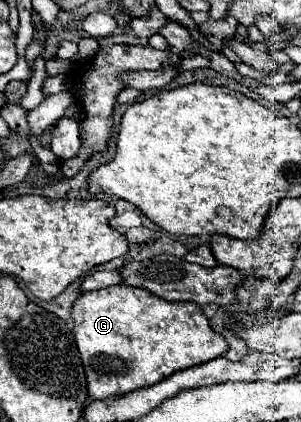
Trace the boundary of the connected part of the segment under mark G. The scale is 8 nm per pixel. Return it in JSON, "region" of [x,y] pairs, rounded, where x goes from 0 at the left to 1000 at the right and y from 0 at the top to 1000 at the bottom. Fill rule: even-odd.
{"region":[[[375,678],[375,692],[355,682],[282,692],[249,711],[236,754],[249,763],[243,796],[289,886],[289,934],[302,948],[355,948],[369,938],[402,938],[508,915],[595,877],[674,863],[754,834],[754,810],[701,782],[694,758],[668,730],[628,716],[535,711],[488,697],[475,682]]]}

